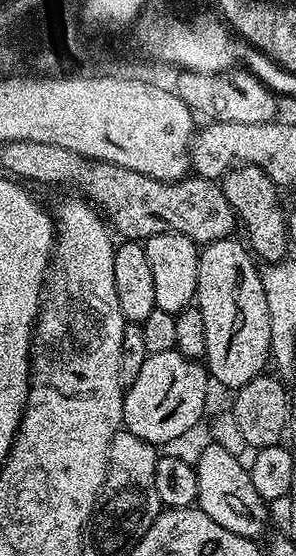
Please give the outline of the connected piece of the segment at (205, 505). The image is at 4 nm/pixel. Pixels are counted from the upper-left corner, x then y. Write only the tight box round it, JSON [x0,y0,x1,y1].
[195,442,269,538]

